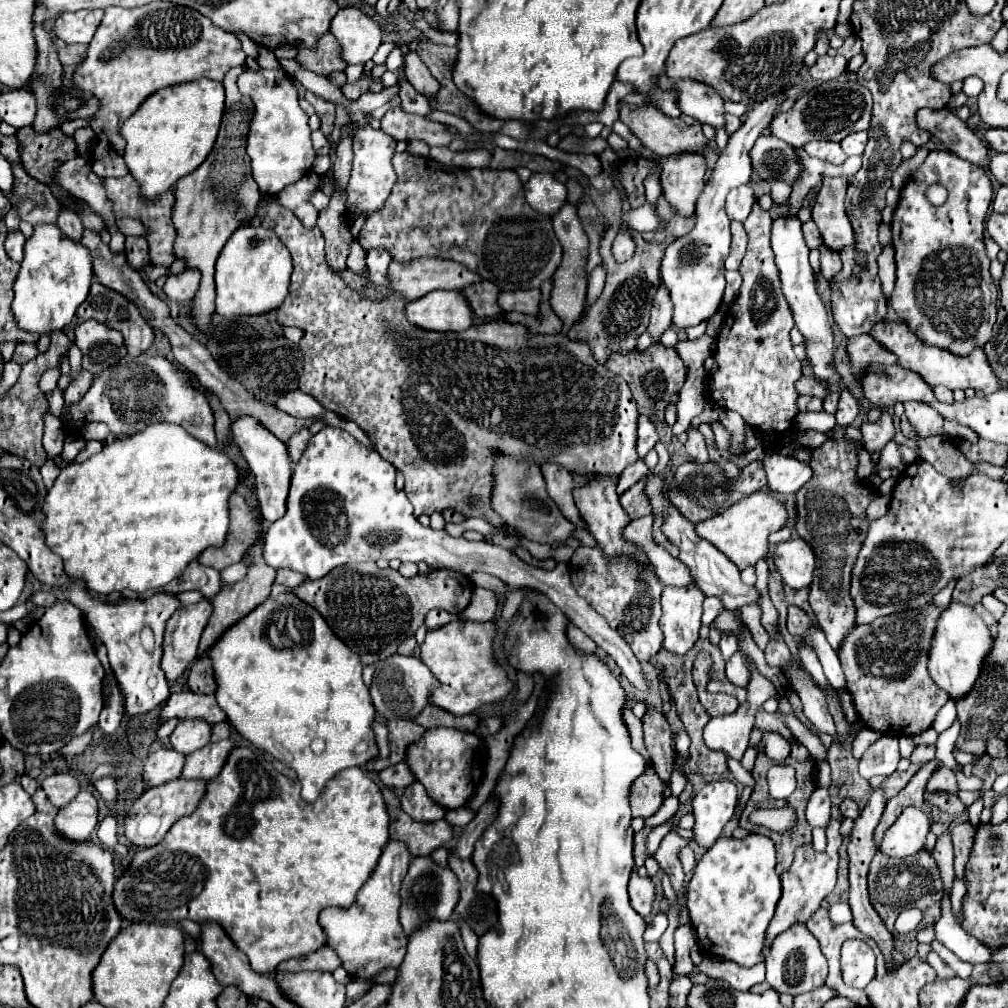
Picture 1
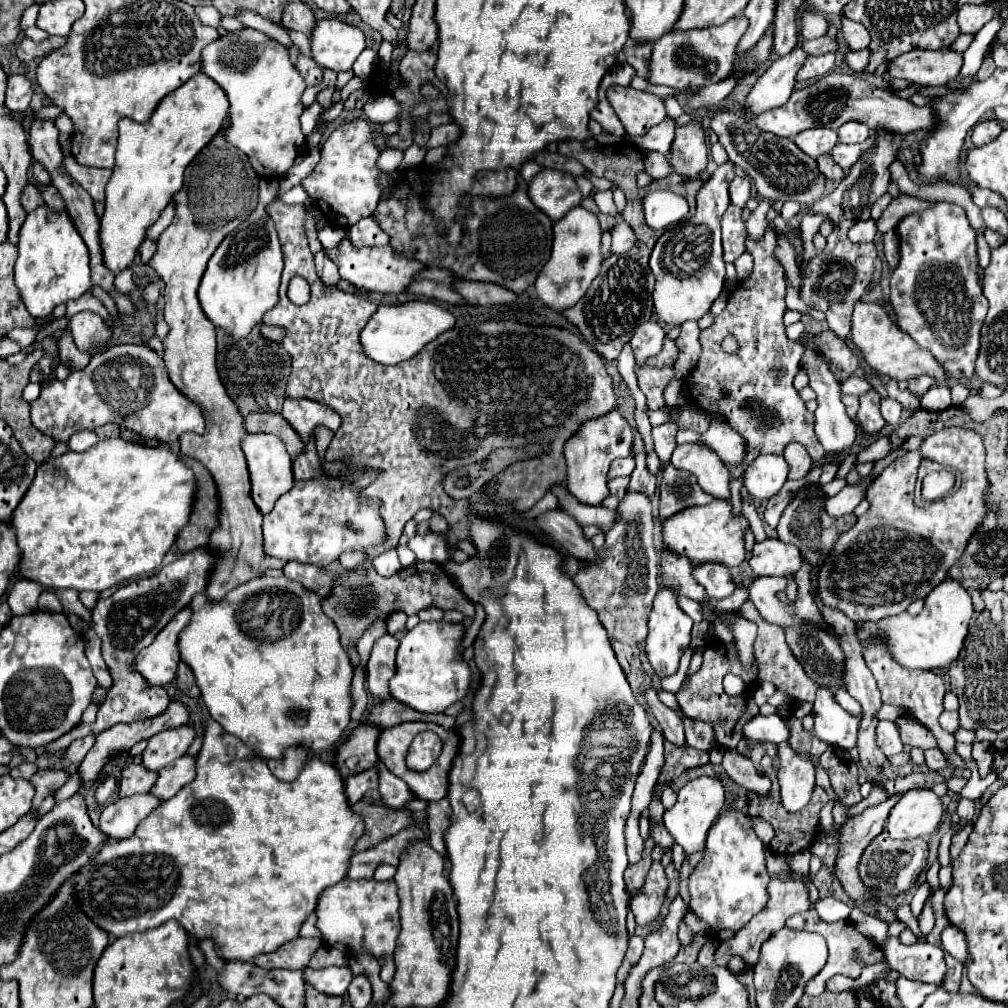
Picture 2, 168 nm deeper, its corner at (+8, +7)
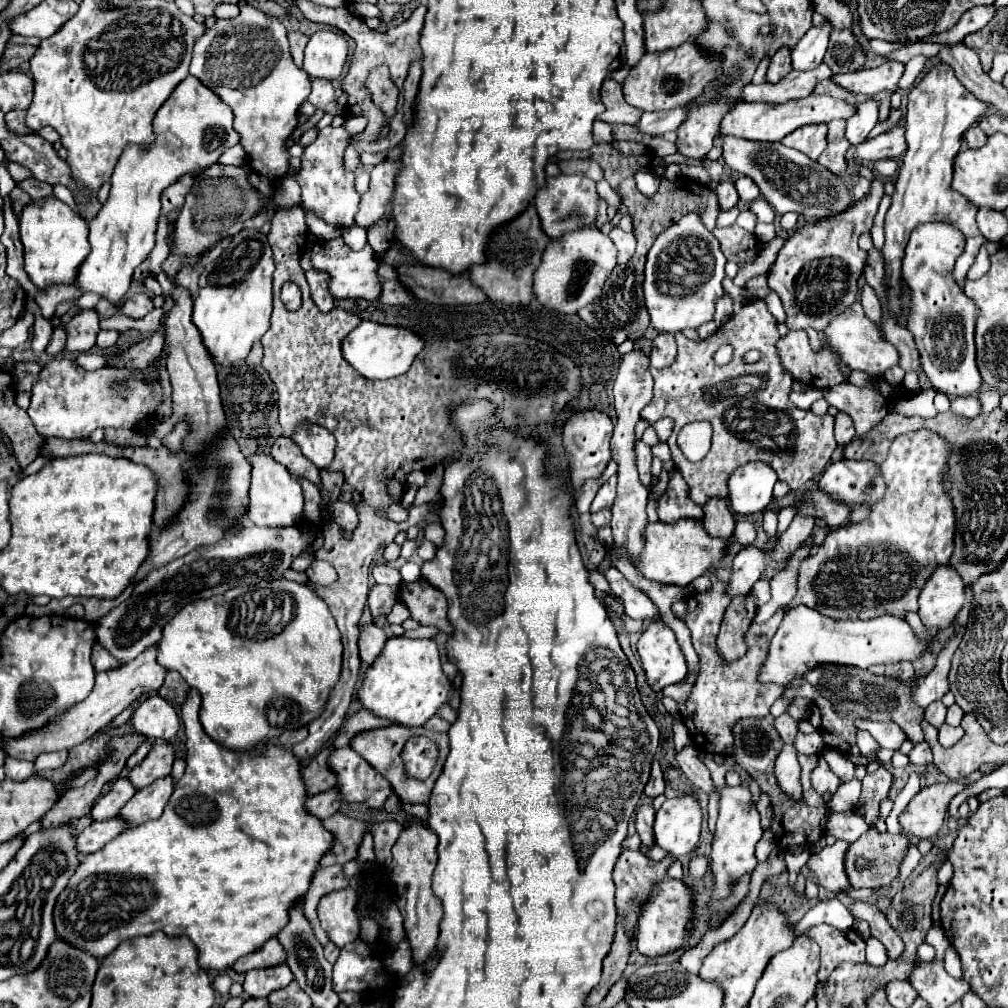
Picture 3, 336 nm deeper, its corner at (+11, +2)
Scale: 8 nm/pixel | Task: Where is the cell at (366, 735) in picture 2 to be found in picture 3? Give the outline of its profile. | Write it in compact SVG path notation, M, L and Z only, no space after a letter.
M333 745L325 747L323 751L319 751L309 765L303 767L303 777L307 783L307 793L315 795L327 789L333 789L337 785L337 777L333 773L333 769L329 767L329 755L333 753Z

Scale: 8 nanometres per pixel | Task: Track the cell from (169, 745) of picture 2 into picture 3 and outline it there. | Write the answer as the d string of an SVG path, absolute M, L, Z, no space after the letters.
M155 739L151 743L149 755L131 769L129 781L133 783L135 789L143 789L145 785L153 783L155 779L169 775L173 761L175 761L175 745L165 743L165 739L161 739L161 741Z

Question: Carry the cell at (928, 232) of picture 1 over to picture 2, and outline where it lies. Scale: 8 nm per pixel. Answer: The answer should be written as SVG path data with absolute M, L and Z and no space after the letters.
M936 202L934 208L926 212L902 218L896 230L900 236L900 264L890 280L890 302L896 310L900 330L912 336L922 348L928 348L950 380L972 378L980 348L980 328L988 312L988 300L984 298L978 282L976 234L968 224L966 212L956 204Z

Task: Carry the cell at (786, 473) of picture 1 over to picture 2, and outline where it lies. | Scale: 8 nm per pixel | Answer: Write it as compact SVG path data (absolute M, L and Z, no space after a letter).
M760 456L748 470L744 472L744 486L752 500L768 500L772 498L788 476L788 464L782 456Z

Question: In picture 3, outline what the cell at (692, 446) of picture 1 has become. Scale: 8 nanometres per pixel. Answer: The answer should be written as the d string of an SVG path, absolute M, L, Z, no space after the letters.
M709 499L709 503L705 503L703 511L705 511L703 523L705 523L707 533L713 535L713 537L729 539L731 533L733 533L735 519L729 511L727 499Z

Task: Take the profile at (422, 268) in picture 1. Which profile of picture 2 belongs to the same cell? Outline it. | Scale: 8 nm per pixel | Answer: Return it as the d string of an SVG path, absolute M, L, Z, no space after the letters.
M344 238L336 248L326 250L324 254L338 266L340 278L350 282L356 288L370 290L370 292L382 292L382 294L398 294L404 292L404 286L412 280L412 274L418 274L424 266L416 266L414 262L406 262L406 258L394 256L394 250L390 246L382 248L356 248L348 238Z

